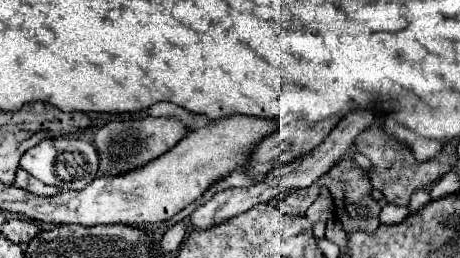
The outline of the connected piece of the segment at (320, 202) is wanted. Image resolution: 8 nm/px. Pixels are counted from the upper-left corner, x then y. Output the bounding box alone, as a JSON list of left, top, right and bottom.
[305,188,333,222]

